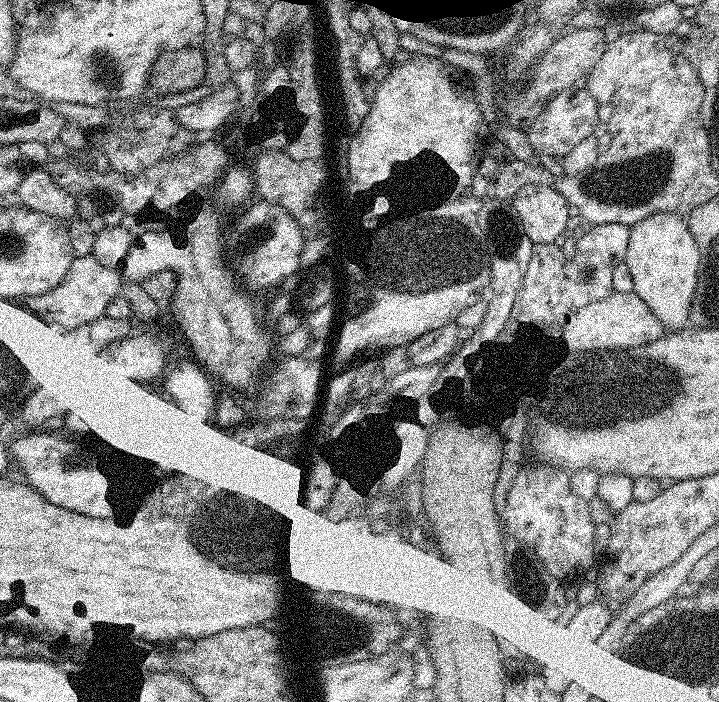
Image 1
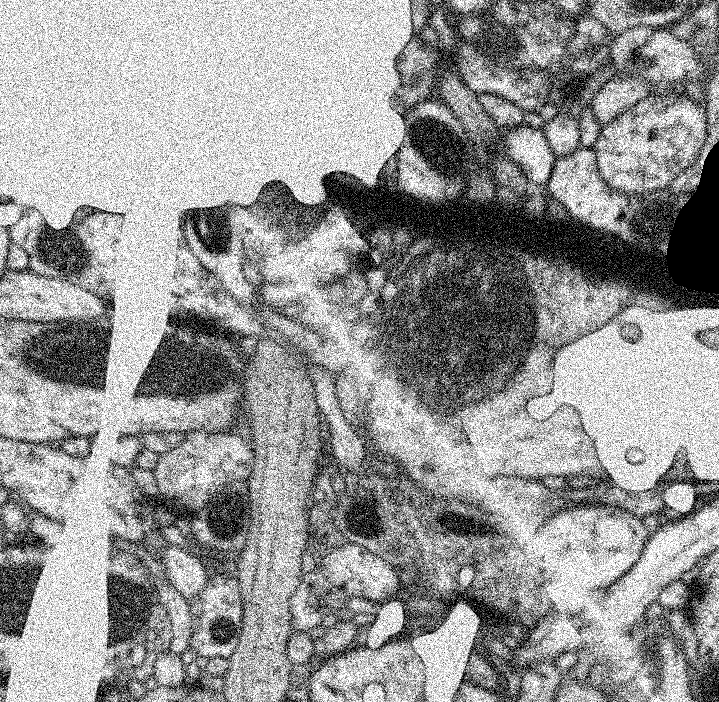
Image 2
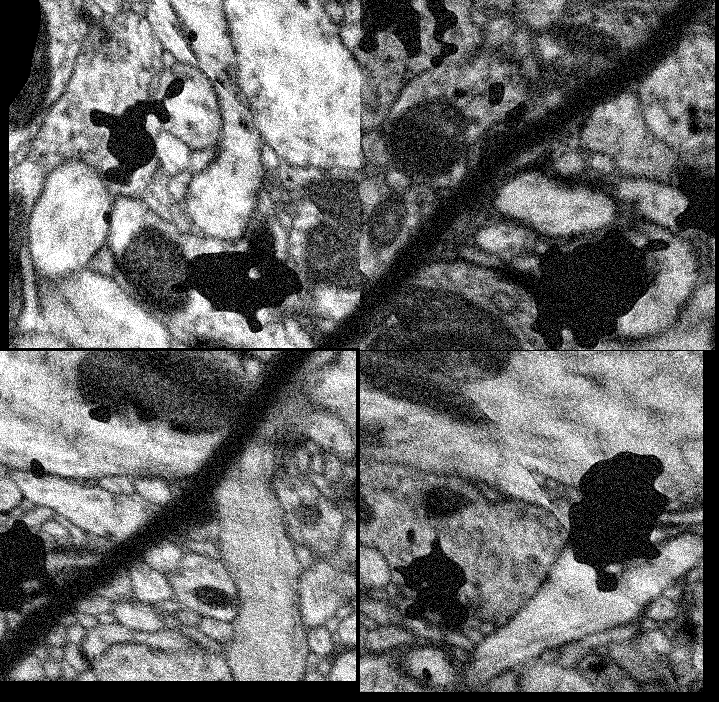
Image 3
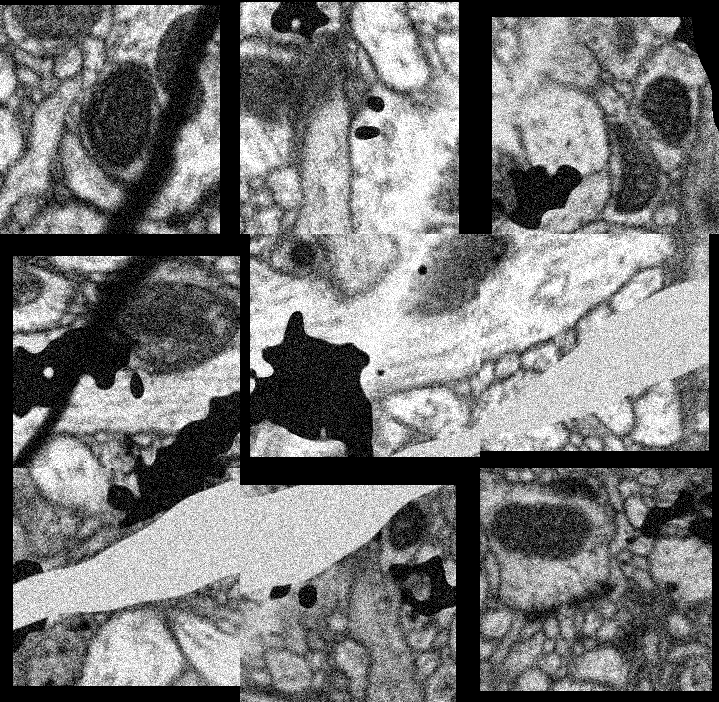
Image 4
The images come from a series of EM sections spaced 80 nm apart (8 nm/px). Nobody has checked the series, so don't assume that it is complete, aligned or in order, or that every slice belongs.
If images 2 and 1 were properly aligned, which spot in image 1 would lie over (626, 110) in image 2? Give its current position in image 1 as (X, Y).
(46, 217)

